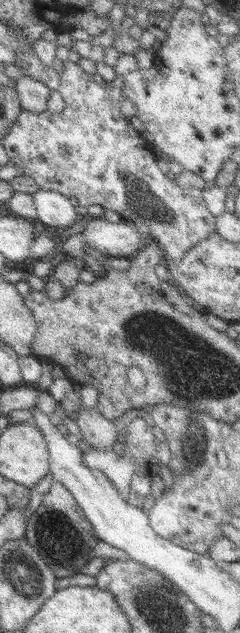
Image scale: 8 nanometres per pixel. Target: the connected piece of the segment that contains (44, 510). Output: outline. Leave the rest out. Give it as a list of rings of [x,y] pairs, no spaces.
[[[53,482],[48,493],[44,494],[40,507],[29,517],[25,540],[40,553],[40,557],[59,579],[74,577],[92,559],[92,550],[99,541],[92,535],[93,530],[74,497],[60,483]]]

